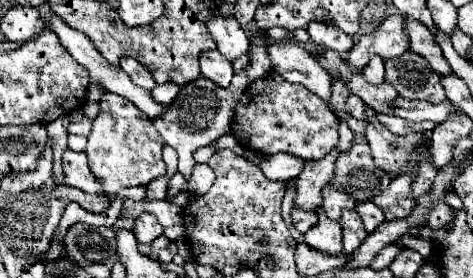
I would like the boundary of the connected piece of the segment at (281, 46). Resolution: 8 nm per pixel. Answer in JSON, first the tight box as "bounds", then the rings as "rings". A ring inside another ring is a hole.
{"bounds":[268,42,332,100],"rings":[[[276,42],[268,46],[268,56],[272,60],[272,68],[284,80],[294,84],[304,84],[310,92],[328,100],[332,80],[328,80],[328,72],[318,64],[318,60],[306,52],[296,42]]]}

